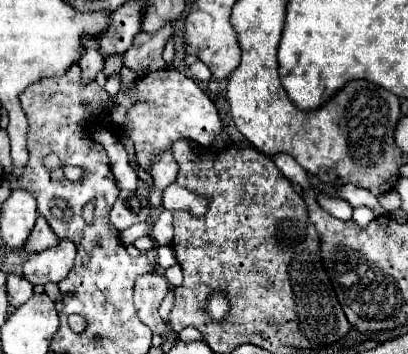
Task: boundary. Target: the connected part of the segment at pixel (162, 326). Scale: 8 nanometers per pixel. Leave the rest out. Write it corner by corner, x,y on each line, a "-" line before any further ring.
147,273
135,279
135,309
139,319
157,335
165,335
169,331
169,323
161,319
159,305
169,291
169,283
163,275

